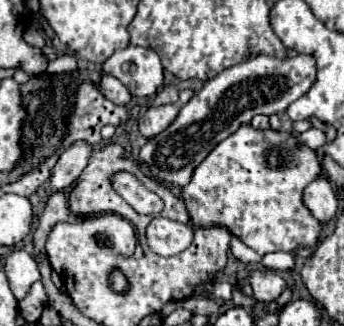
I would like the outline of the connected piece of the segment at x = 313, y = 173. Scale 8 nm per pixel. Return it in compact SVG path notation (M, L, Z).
M241 125L233 135L221 141L205 161L193 171L191 181L181 187L181 199L187 207L191 223L181 224L161 216L154 218L147 226L147 243L153 253L161 257L171 257L185 251L197 227L225 227L231 235L239 237L247 247L255 249L259 255L267 255L271 251L295 251L297 247L313 247L319 239L321 225L303 205L303 189L307 183L317 179L321 173L321 159L317 153L297 141L297 137L281 131L257 131L251 125Z

